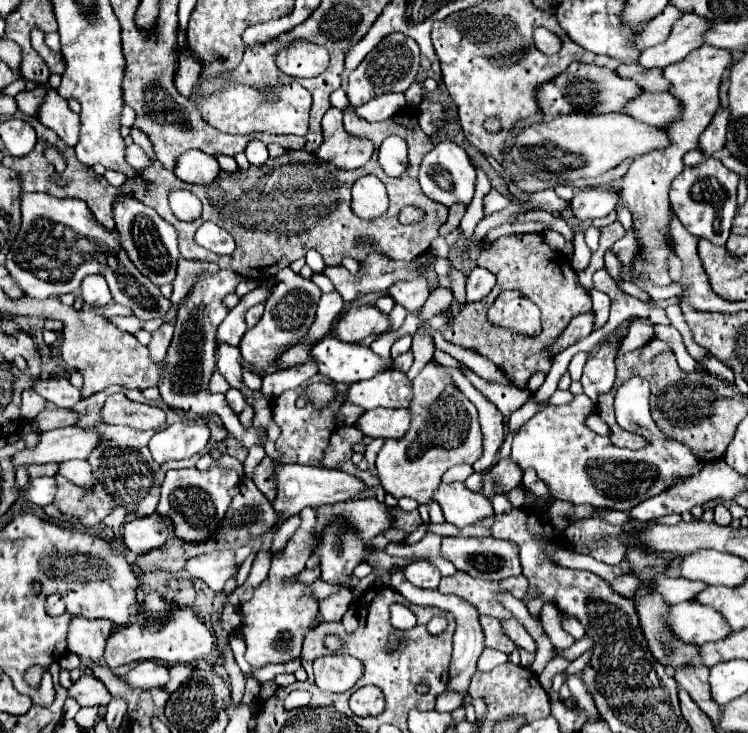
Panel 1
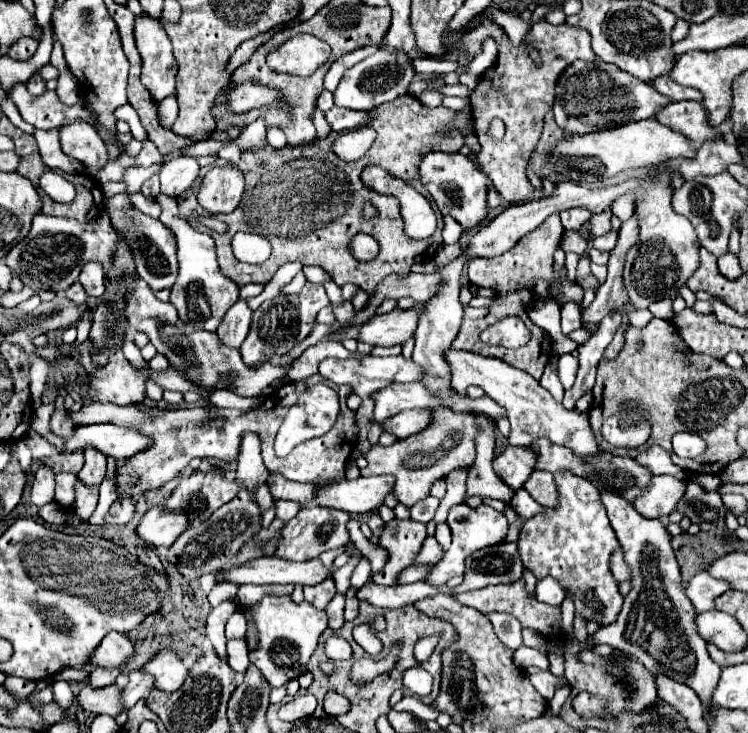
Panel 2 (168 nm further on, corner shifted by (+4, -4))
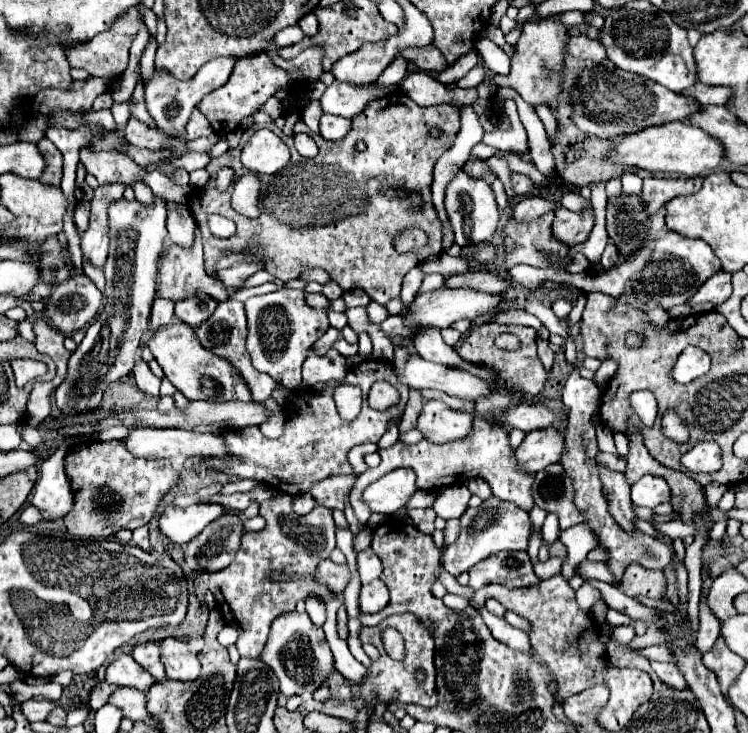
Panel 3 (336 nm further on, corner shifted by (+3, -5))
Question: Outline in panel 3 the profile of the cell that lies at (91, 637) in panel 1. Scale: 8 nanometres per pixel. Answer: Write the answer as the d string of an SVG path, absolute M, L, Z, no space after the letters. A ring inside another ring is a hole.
M121 655L107 667L105 681L117 687L135 687L135 689L147 691L157 679L153 679L133 657Z

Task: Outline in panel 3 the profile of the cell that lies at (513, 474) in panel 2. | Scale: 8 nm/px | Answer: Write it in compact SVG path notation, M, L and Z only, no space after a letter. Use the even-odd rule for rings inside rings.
M555 427L527 433L523 445L515 451L521 471L537 473L551 463L559 463L565 453L565 435Z

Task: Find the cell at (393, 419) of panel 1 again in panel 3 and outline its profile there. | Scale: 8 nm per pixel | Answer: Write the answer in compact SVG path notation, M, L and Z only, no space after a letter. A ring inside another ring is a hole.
M427 401L417 421L417 429L431 443L449 443L469 435L473 427L473 415L451 409L441 401Z

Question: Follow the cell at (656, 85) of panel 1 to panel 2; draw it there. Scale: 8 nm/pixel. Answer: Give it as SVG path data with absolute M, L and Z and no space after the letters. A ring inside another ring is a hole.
M660 76L654 78L650 82L650 86L654 86L660 94L672 98L672 100L702 100L702 94L698 94L694 88L684 88L676 82L672 82L668 76Z

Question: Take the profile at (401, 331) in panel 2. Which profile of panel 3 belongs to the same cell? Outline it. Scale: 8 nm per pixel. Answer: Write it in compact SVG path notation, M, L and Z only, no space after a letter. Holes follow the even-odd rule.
M439 287L439 289L433 289L433 291L427 291L427 293L421 293L415 303L411 305L411 311L409 315L405 317L405 325L409 331L413 331L411 325L421 325L421 327L451 327L455 321L459 319L477 319L477 317L483 317L487 313L493 313L497 311L499 305L505 303L505 297L503 295L491 295L491 293L481 293L481 291L475 291L475 289L469 289L469 287L461 287L461 289L451 289L451 287Z

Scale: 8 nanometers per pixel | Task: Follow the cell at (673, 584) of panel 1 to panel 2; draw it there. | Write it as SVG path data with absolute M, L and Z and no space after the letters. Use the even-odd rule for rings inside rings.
M700 572L686 584L684 592L690 598L696 612L706 612L714 608L714 598L718 598L726 590L730 590L728 582L716 580L708 572Z

